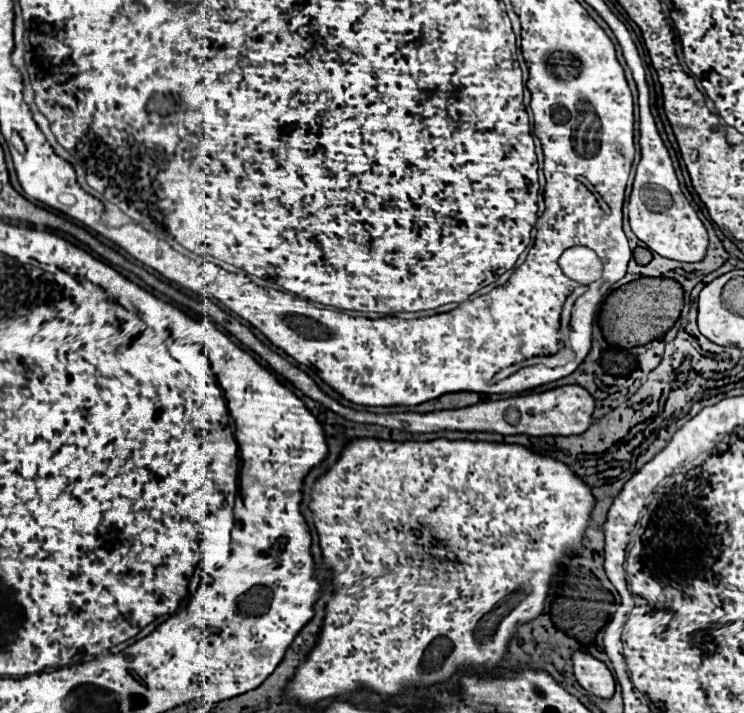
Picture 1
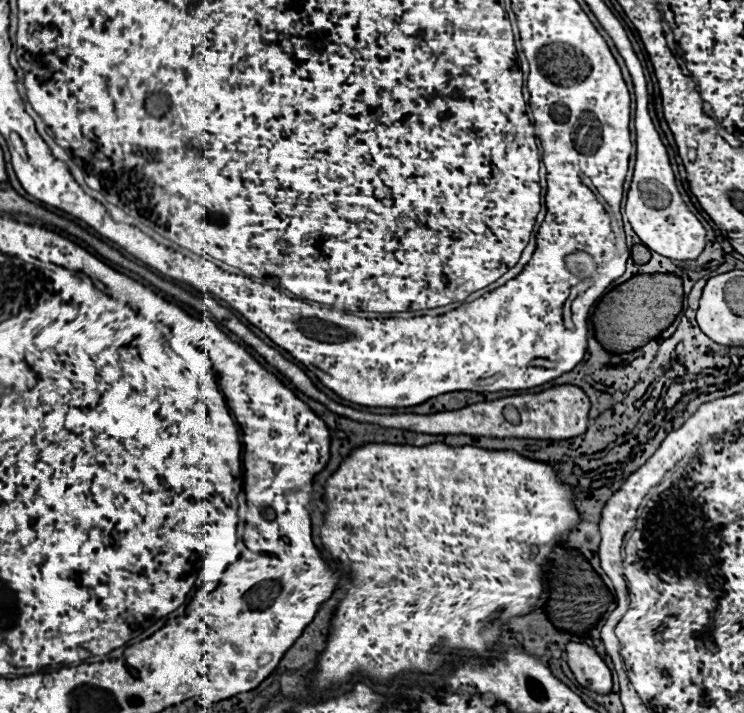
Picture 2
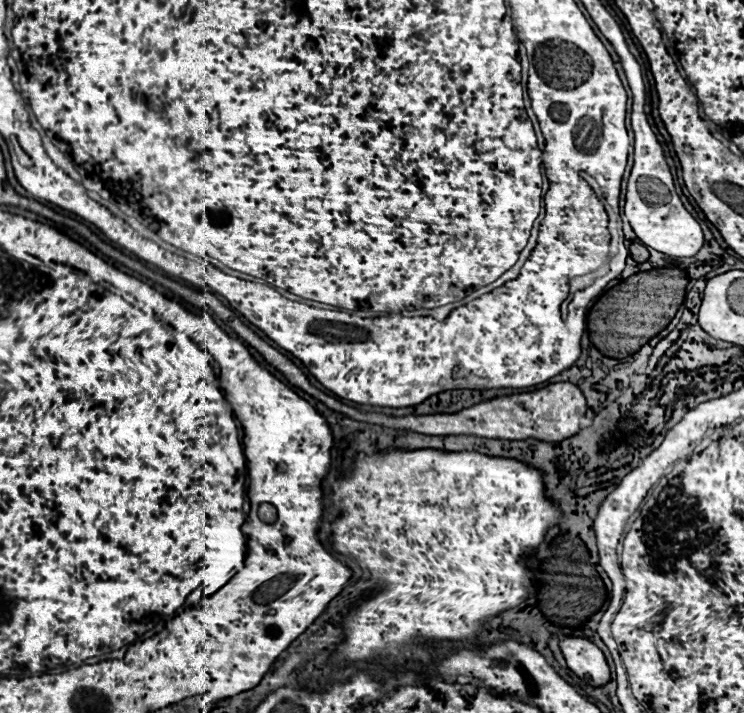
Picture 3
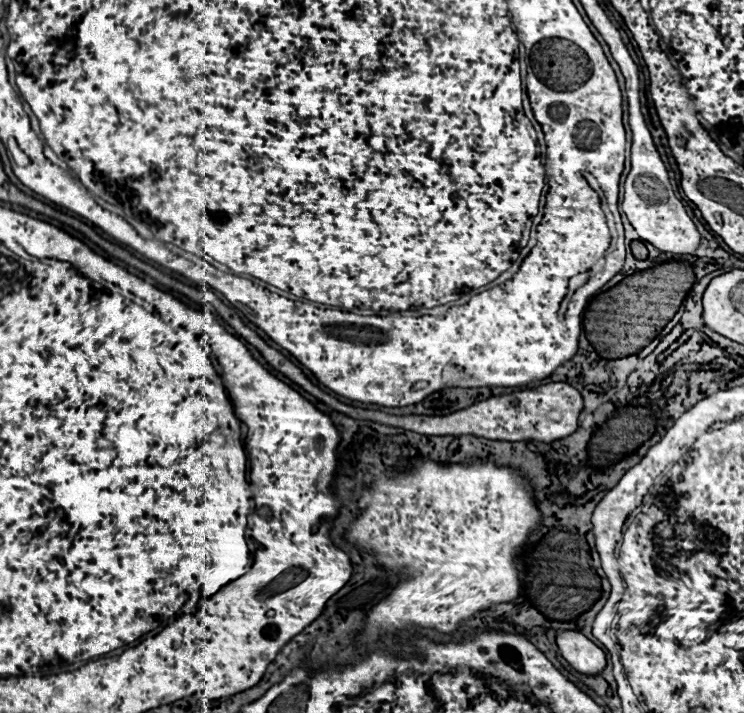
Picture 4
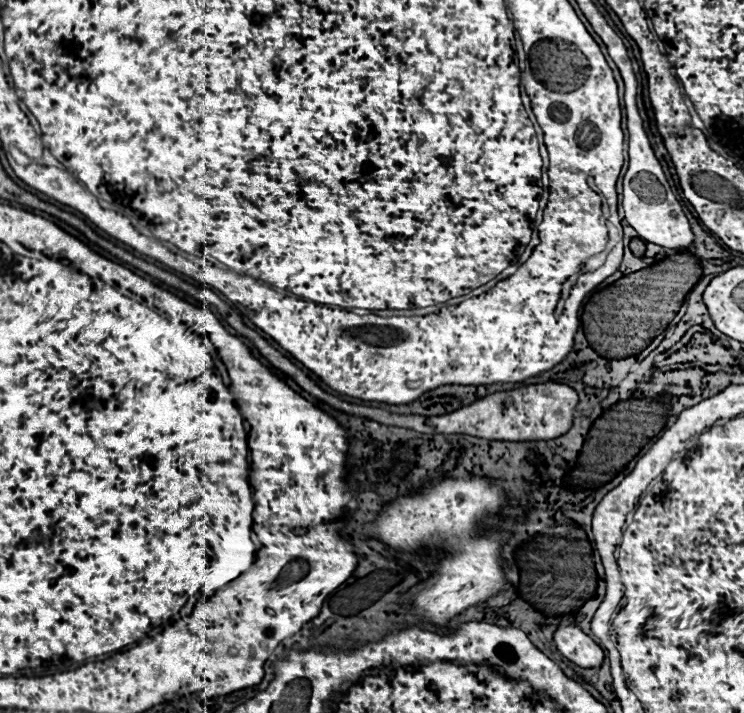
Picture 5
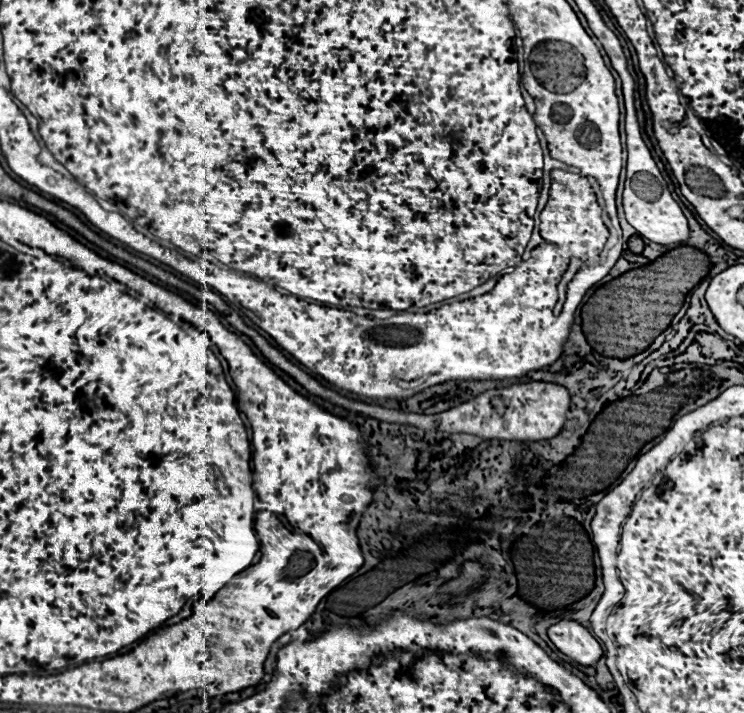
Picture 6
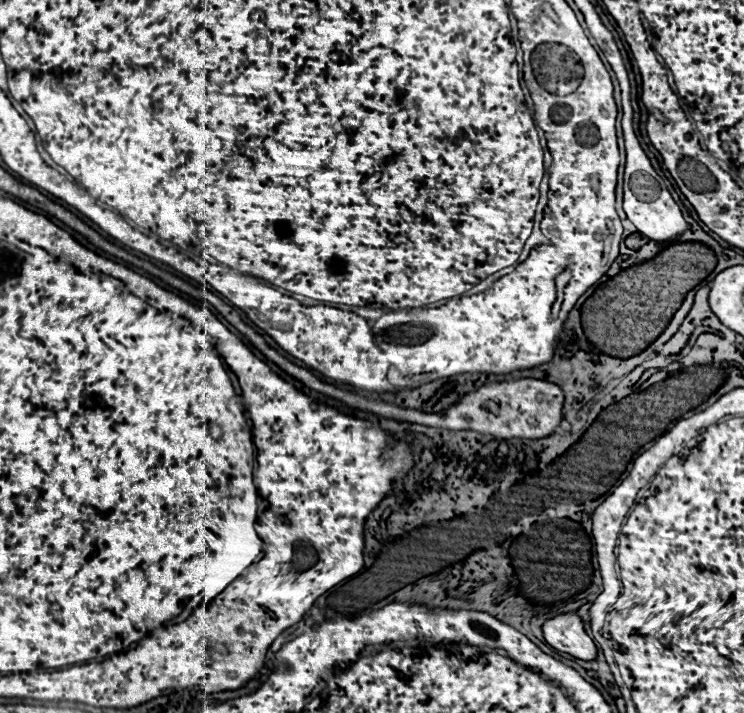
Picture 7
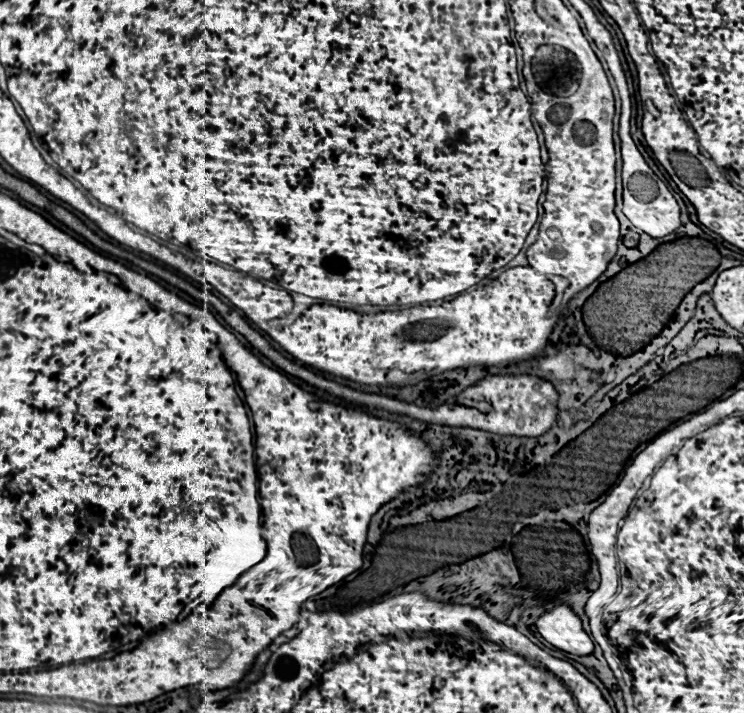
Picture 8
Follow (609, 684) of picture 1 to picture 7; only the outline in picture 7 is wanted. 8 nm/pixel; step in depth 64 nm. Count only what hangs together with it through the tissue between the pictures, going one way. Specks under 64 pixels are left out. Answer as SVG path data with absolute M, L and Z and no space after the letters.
M564 612L546 620L542 624L542 634L546 642L560 652L572 654L574 658L580 658L580 660L596 658L594 640L584 632L582 620L572 612Z

